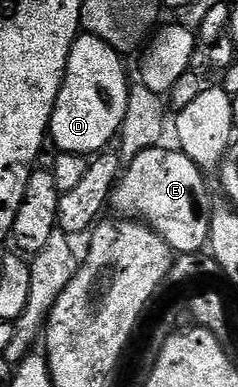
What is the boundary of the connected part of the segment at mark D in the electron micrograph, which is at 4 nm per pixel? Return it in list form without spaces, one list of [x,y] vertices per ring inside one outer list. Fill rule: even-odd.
[[[76,36],[69,54],[67,73],[51,115],[50,143],[55,143],[59,152],[98,154],[104,151],[110,145],[107,143],[110,140],[112,143],[120,134],[126,114],[128,87],[125,60],[120,53],[96,36]]]

